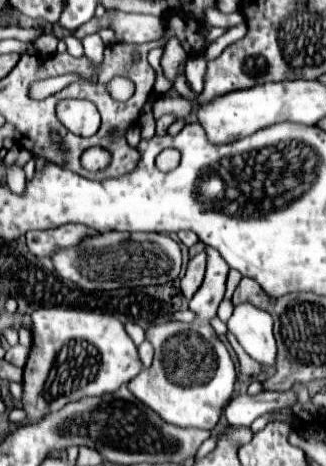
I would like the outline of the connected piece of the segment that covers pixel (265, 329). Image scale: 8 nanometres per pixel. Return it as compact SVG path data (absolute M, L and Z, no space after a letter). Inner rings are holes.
M243 302L235 306L227 326L253 360L263 366L275 366L277 346L273 338L273 318L269 312Z

